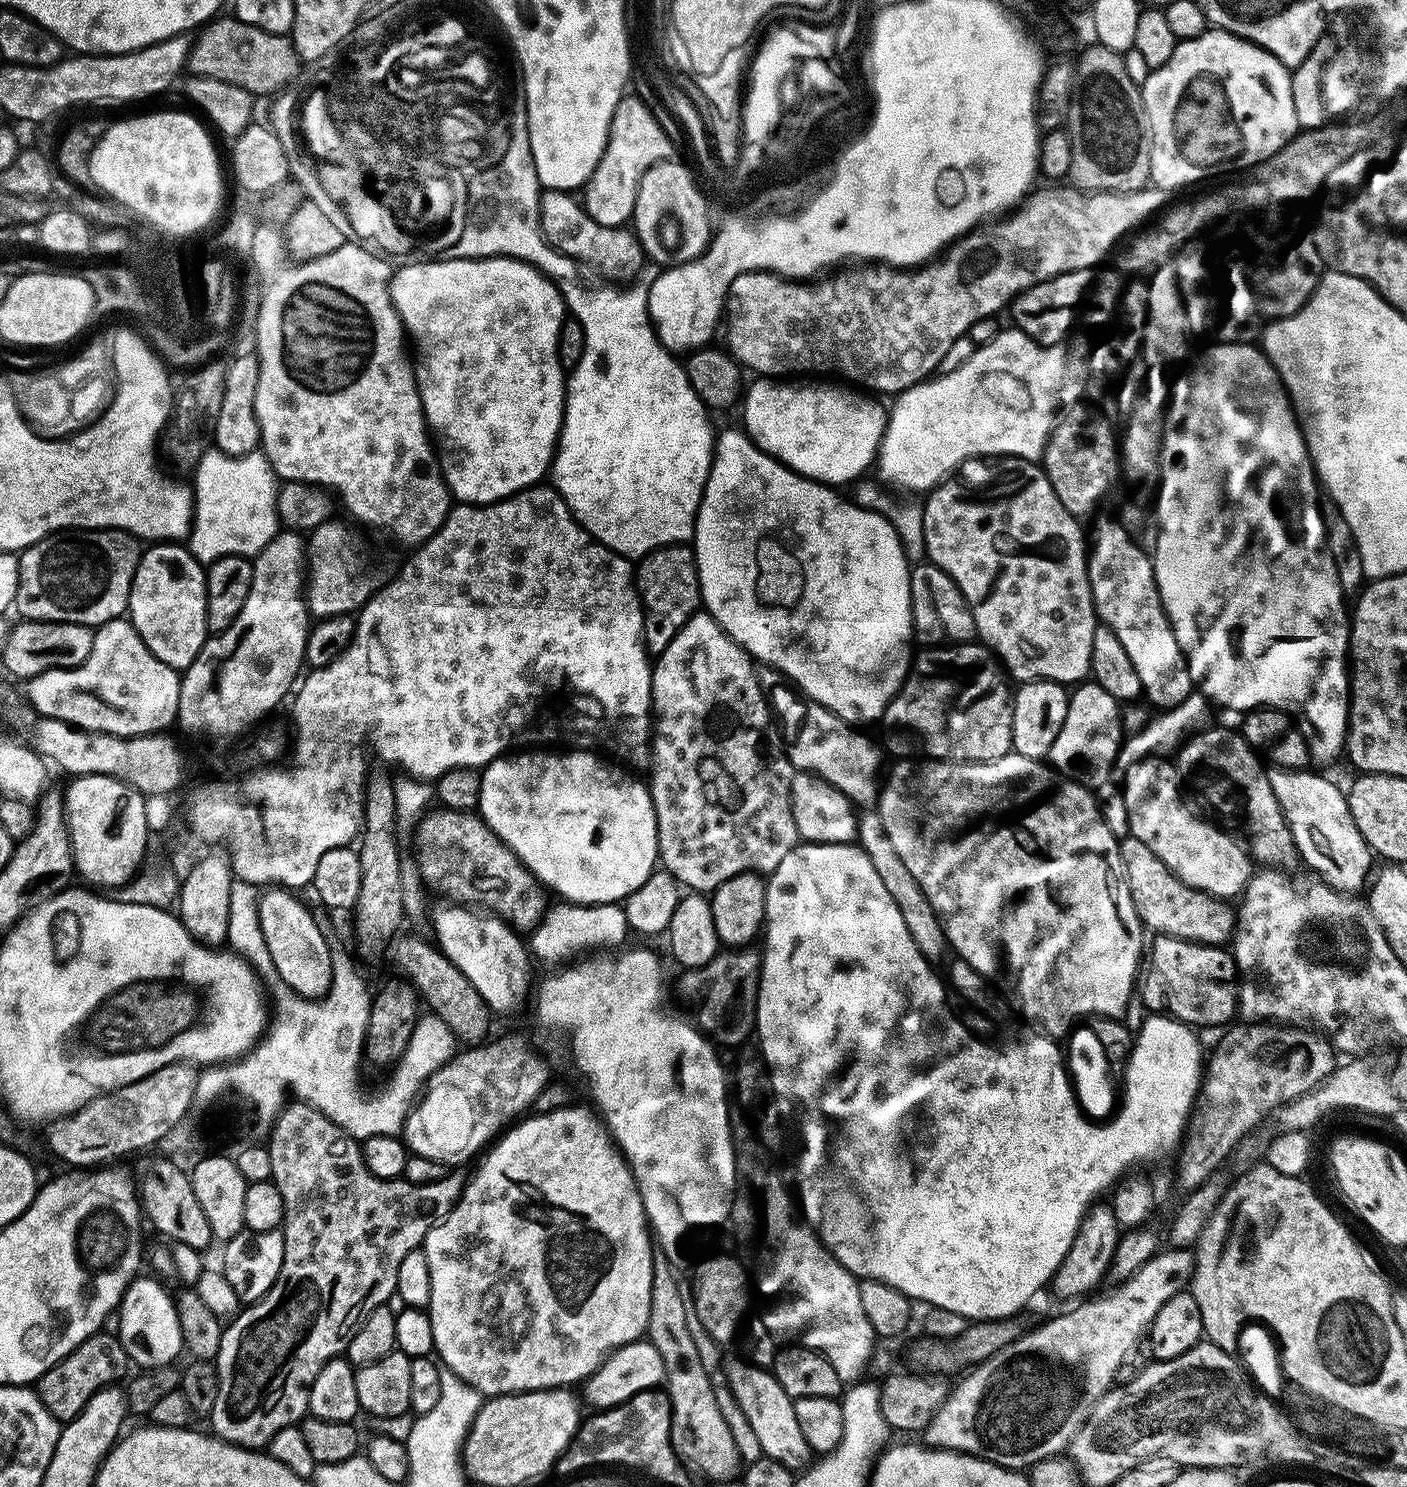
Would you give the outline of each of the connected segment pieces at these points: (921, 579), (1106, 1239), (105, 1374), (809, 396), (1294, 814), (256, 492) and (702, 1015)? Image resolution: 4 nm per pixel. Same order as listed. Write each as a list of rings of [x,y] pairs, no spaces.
[[[920,562],[911,569],[910,602],[912,603],[912,630],[920,646],[951,646],[977,639],[974,614],[958,586],[938,565]]]
[[[1097,1202],[1091,1205],[1084,1221],[1078,1226],[1078,1234],[1074,1234],[1070,1250],[1066,1250],[1066,1258],[1062,1258],[1058,1270],[1052,1275],[1050,1289],[1052,1288],[1053,1294],[1068,1300],[1071,1296],[1084,1298],[1095,1293],[1099,1289],[1096,1287],[1108,1280],[1108,1271],[1114,1262],[1121,1235],[1122,1227],[1115,1217],[1111,1203]]]
[[[108,1330],[96,1332],[86,1342],[82,1342],[70,1354],[66,1354],[46,1374],[42,1374],[34,1382],[34,1391],[36,1397],[54,1414],[54,1418],[61,1422],[67,1422],[74,1419],[90,1398],[99,1388],[107,1388],[115,1385],[116,1380],[124,1372],[124,1367],[129,1367],[130,1361],[126,1350],[122,1346],[119,1335],[108,1333]]]
[[[756,378],[749,388],[747,385],[742,396],[744,431],[761,450],[800,476],[829,486],[859,481],[863,477],[860,475],[871,464],[873,467],[877,459],[880,439],[888,425],[885,405],[883,408],[875,395],[840,382],[795,384],[794,381]]]
[[[1273,767],[1268,772],[1270,790],[1274,790],[1278,806],[1282,806],[1282,814],[1288,823],[1299,859],[1308,867],[1305,869],[1311,870],[1334,890],[1349,894],[1359,893],[1359,888],[1365,887],[1373,871],[1374,853],[1369,848],[1366,838],[1358,834],[1354,818],[1350,818],[1345,789],[1312,771],[1291,772],[1289,768]]]
[[[209,450],[196,463],[195,476],[192,531],[186,537],[188,551],[204,566],[223,556],[255,558],[281,527],[276,513],[278,477],[263,451],[227,456]]]
[[[728,946],[710,958],[706,966],[685,968],[679,973],[680,992],[692,1007],[691,1015],[695,1023],[717,1045],[725,1044],[731,1050],[736,1050],[747,1045],[755,1033],[761,970],[762,952],[759,947]]]

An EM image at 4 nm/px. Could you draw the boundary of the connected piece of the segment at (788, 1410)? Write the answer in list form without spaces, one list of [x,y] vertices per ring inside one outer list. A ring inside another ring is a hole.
[[[747,1359],[732,1360],[728,1364],[727,1391],[738,1400],[742,1406],[742,1414],[750,1421],[758,1442],[765,1456],[771,1460],[782,1462],[782,1466],[799,1470],[808,1464],[808,1459],[814,1456],[812,1447],[802,1438],[802,1430],[798,1426],[798,1418],[794,1418],[794,1401],[791,1396],[778,1386],[775,1376],[766,1368],[748,1363]]]

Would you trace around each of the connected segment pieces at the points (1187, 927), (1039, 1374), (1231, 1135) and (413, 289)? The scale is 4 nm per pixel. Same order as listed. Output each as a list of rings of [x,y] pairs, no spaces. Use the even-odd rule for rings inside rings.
[[[1130,834],[1120,840],[1122,862],[1126,866],[1126,878],[1130,882],[1130,894],[1145,929],[1161,936],[1177,936],[1180,940],[1191,940],[1193,944],[1224,946],[1231,941],[1236,930],[1237,909],[1219,896],[1211,896],[1202,890],[1186,886],[1146,846]]]
[[[1169,1247],[1168,1252],[1164,1251],[1157,1251],[1133,1276],[1119,1281],[1105,1296],[1096,1294],[1077,1303],[1080,1304],[1077,1308],[1038,1325],[1033,1332],[1032,1329],[1025,1331],[1010,1346],[975,1365],[963,1377],[965,1380],[951,1389],[941,1409],[922,1432],[923,1443],[949,1452],[967,1452],[969,1456],[980,1456],[1003,1468],[1017,1470],[1031,1469],[1040,1460],[1061,1455],[1071,1445],[1086,1418],[1090,1418],[1094,1406],[1117,1383],[1116,1375],[1124,1359],[1128,1360],[1136,1345],[1147,1337],[1158,1310],[1162,1310],[1174,1294],[1191,1285],[1195,1255],[1187,1248]]]
[[[1240,1022],[1232,1027],[1227,1029],[1229,1032],[1217,1042],[1216,1049],[1213,1052],[1211,1049],[1207,1057],[1200,1095],[1196,1098],[1196,1107],[1175,1157],[1176,1176],[1184,1190],[1202,1186],[1202,1182],[1221,1171],[1223,1164],[1220,1163],[1235,1153],[1248,1133],[1257,1131],[1261,1127],[1259,1124],[1283,1104],[1289,1104],[1291,1100],[1317,1088],[1338,1066],[1336,1049],[1332,1047],[1331,1040],[1319,1031],[1304,1026],[1285,1026],[1280,1022]]]
[[[486,256],[475,260],[435,260],[425,264],[408,262],[403,266],[405,268],[397,267],[392,273],[390,294],[396,313],[404,324],[407,339],[414,349],[416,385],[422,398],[424,421],[427,422],[434,441],[440,473],[448,484],[448,491],[461,504],[494,504],[516,492],[523,492],[525,488],[537,487],[543,481],[540,479],[549,475],[556,453],[556,443],[560,437],[560,427],[564,421],[566,369],[560,365],[558,358],[558,334],[566,319],[562,294],[537,268],[522,260],[511,260],[509,256]]]

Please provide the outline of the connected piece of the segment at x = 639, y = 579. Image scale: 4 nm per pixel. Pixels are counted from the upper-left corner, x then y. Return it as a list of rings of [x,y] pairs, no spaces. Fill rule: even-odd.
[[[670,544],[648,553],[635,565],[636,590],[644,607],[644,647],[659,654],[670,646],[674,634],[701,607],[700,579],[696,573],[696,553],[684,544]]]

